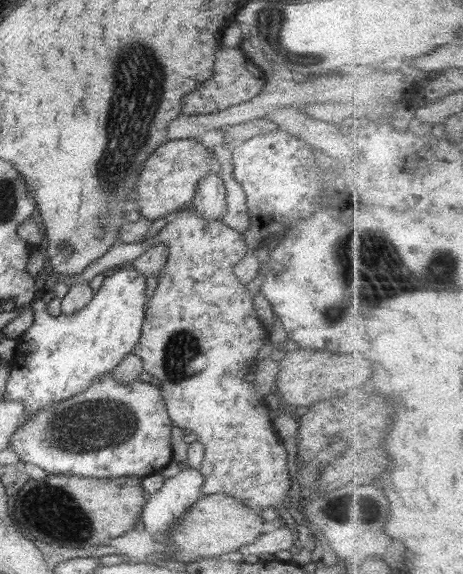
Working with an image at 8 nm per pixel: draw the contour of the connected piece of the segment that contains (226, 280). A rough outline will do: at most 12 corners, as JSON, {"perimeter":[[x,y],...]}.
{"perimeter":[[188,208],[137,345],[202,495],[289,508],[243,236]]}

